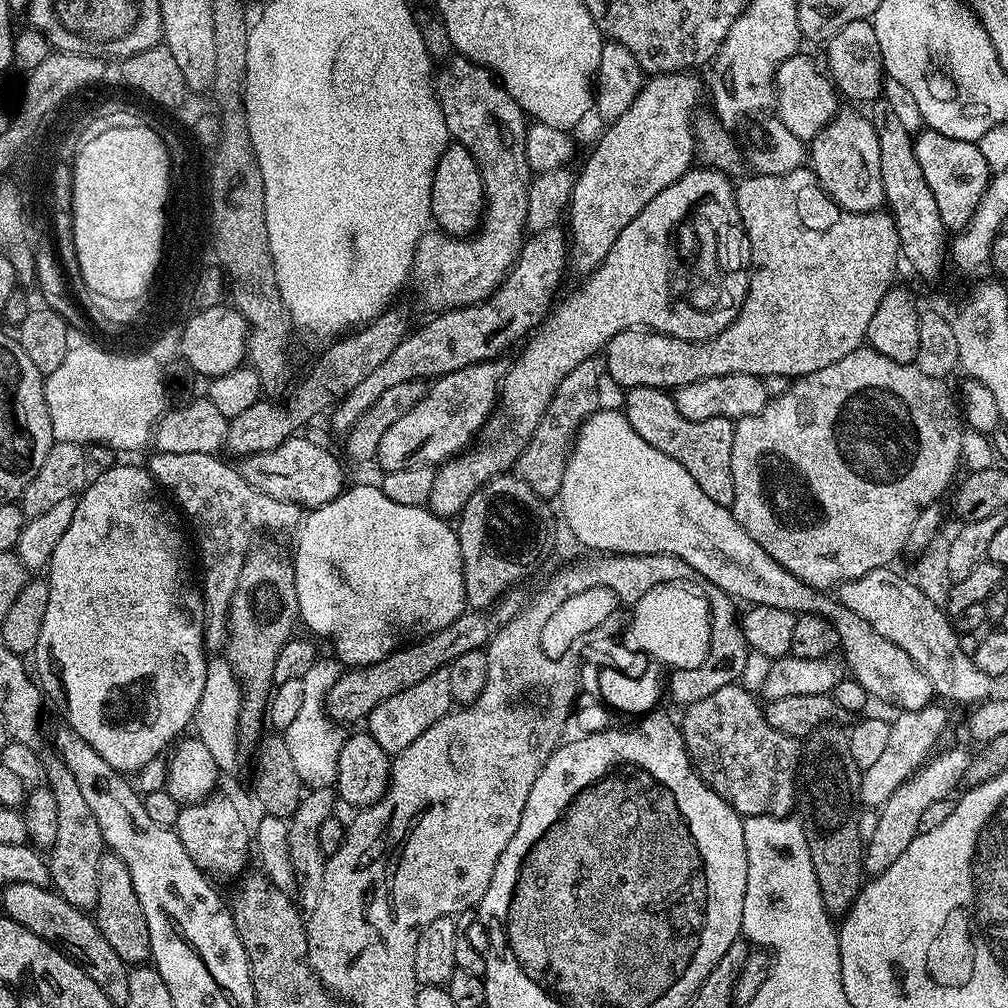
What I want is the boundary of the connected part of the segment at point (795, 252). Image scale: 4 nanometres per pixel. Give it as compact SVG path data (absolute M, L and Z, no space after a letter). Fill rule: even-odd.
M808 166L795 168L790 174L782 174L781 176L752 174L749 180L744 180L741 184L737 183L735 189L738 210L750 242L753 267L750 273L748 297L744 300L744 305L738 314L738 318L734 318L734 322L729 328L724 329L722 332L717 332L715 336L705 339L703 342L679 340L673 336L664 336L660 332L647 330L633 330L614 334L614 338L610 338L606 349L606 374L610 378L614 378L614 382L618 382L626 390L637 388L638 386L675 390L686 386L690 382L698 382L702 378L714 378L715 376L725 376L726 374L750 374L761 378L769 378L768 376L799 378L814 374L826 366L834 366L834 362L846 358L846 354L850 354L855 348L859 348L865 343L868 327L870 326L870 318L874 318L874 310L878 310L882 298L886 295L888 289L893 287L895 280L892 279L896 276L896 260L899 261L901 259L898 230L891 215L884 210L874 212L843 211L828 197L828 193L821 188L819 180L816 179L815 172Z

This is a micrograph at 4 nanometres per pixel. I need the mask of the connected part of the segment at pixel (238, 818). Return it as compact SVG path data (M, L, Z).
M220 795L183 805L174 831L182 846L186 846L186 854L194 858L204 873L236 874L250 862L250 824L244 821L239 806L230 797Z

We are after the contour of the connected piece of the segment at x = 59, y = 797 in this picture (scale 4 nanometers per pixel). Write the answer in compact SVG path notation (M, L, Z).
M49 756L46 760L46 786L52 791L56 803L54 835L50 840L52 857L49 855L46 860L51 876L50 884L59 896L70 902L70 906L92 910L98 902L98 862L106 851L102 830L98 830L94 813L86 803L78 782L74 782L74 774L70 774L59 756Z

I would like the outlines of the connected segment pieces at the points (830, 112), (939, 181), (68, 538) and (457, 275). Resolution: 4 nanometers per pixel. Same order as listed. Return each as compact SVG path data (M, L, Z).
M808 56L781 59L780 69L776 71L774 104L777 109L780 107L779 123L784 124L790 134L798 134L798 138L805 142L811 142L838 115L836 86L821 69L820 72Z
M924 130L915 137L918 166L922 166L922 174L926 178L926 186L930 186L930 194L934 194L934 202L938 202L938 214L942 214L945 229L959 230L965 228L982 198L990 179L990 169L986 158L982 158L979 143L970 140L950 138L941 132Z
M116 464L95 480L96 477L80 493L74 518L70 518L70 527L66 529L66 534L62 534L58 546L54 546L52 561L46 569L50 602L46 606L42 634L38 634L34 672L43 695L47 699L49 696L64 711L63 723L76 731L86 742L90 742L90 746L94 746L94 750L98 750L98 754L102 754L102 758L110 762L110 766L129 774L161 755L185 731L183 728L193 723L210 661L208 656L204 657L204 602L201 593L192 589L192 580L188 577L188 564L184 561L184 536L180 533L179 522L176 521L177 513L171 507L168 509L162 501L155 500L158 485L147 467L135 468L132 464Z
M459 54L453 55L443 65L444 68L435 73L434 87L436 101L444 115L448 127L448 135L455 143L461 144L474 158L480 171L480 181L484 187L484 210L482 219L475 234L467 236L450 236L439 230L429 230L418 242L416 247L416 263L414 280L420 283L424 296L432 304L441 304L441 309L465 308L486 300L499 288L516 259L520 257L520 247L526 239L528 228L528 187L534 179L532 167L524 151L526 150L526 134L529 121L524 111L510 98L503 84L482 64L476 64Z

